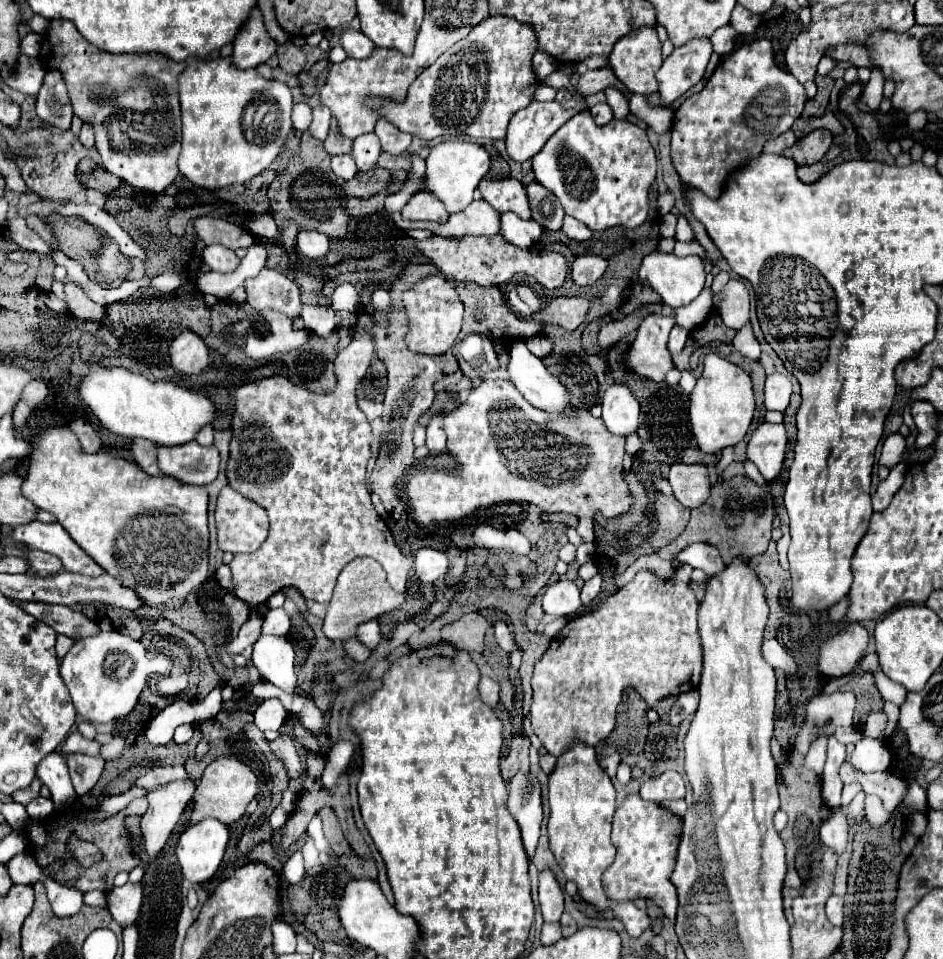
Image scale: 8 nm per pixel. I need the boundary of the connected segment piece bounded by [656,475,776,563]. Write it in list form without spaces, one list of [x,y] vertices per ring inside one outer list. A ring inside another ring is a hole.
[[[736,475],[732,479],[718,481],[712,487],[710,499],[702,507],[692,509],[692,517],[690,517],[690,523],[686,525],[684,533],[676,541],[668,543],[666,547],[656,549],[656,555],[662,559],[672,559],[686,545],[702,541],[702,543],[716,547],[720,551],[724,563],[732,561],[732,557],[736,557],[736,555],[744,555],[750,559],[750,557],[766,551],[766,547],[770,543],[774,515],[776,515],[776,509],[774,509],[774,499],[770,493],[770,483],[766,483],[766,487],[762,487],[744,475]]]

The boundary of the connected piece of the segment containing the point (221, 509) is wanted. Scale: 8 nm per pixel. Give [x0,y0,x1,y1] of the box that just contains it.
[216,485,268,553]

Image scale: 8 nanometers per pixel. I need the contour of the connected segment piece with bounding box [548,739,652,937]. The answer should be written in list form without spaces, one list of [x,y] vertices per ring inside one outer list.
[[[574,741],[556,761],[554,771],[548,775],[548,799],[550,799],[550,817],[548,817],[548,839],[550,839],[550,851],[554,853],[562,873],[566,879],[574,881],[578,885],[578,893],[584,901],[596,905],[598,909],[610,909],[614,915],[624,923],[630,937],[638,937],[642,931],[652,927],[652,919],[644,909],[638,909],[634,903],[618,903],[612,905],[608,897],[604,895],[604,889],[600,885],[600,877],[604,869],[612,863],[614,847],[610,843],[610,829],[612,829],[612,815],[616,811],[616,791],[608,777],[608,773],[600,767],[596,749],[592,745],[586,745],[584,741]]]

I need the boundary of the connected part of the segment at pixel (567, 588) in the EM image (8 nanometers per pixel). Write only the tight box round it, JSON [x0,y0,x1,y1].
[542,581,582,617]

